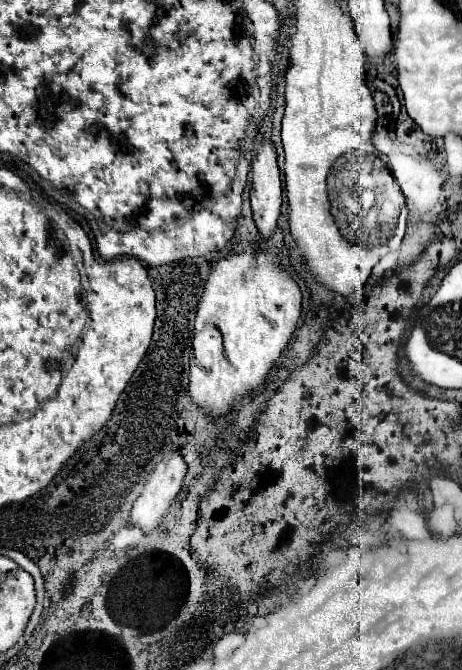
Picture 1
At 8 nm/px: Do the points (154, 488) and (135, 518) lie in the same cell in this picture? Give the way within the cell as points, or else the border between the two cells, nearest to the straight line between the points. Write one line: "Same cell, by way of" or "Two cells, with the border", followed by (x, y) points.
Same cell, by way of (149, 501)

